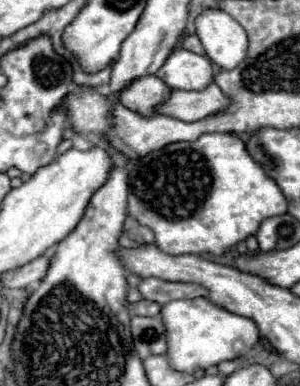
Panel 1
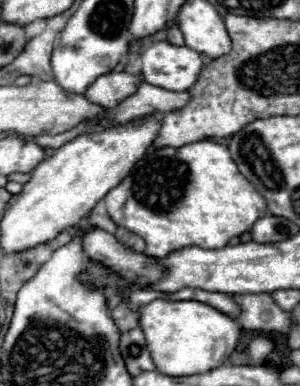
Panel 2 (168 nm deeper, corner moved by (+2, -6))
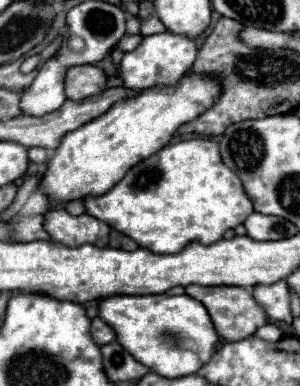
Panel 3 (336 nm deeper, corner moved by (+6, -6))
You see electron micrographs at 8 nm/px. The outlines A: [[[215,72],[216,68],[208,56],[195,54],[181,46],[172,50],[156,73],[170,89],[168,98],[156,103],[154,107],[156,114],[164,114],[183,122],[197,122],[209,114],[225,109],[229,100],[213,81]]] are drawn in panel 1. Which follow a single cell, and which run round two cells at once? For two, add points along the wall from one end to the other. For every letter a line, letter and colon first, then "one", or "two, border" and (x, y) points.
A: two, border (213, 83), (209, 83), (202, 89), (197, 90), (170, 89)

